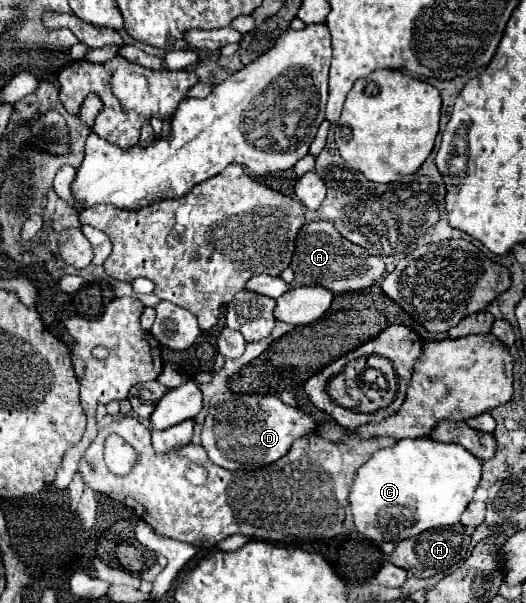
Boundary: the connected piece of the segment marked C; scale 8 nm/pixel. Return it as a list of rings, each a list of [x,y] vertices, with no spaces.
[[[401,439],[393,447],[373,453],[371,459],[357,471],[349,493],[355,527],[361,535],[373,539],[375,543],[399,543],[433,527],[455,525],[461,513],[467,509],[467,503],[473,501],[473,493],[479,487],[479,481],[481,459],[465,451],[465,447],[455,443],[437,443],[431,439]]]

